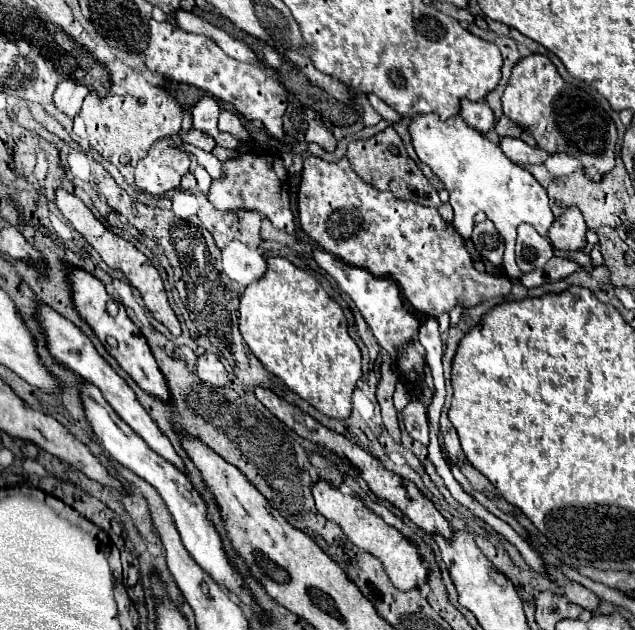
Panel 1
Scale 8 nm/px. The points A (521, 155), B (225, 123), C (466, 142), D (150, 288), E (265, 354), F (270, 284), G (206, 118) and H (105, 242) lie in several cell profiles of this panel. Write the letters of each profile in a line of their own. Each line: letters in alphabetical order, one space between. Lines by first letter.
A
B
C
D H
E F
G

